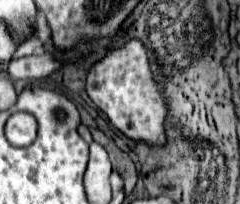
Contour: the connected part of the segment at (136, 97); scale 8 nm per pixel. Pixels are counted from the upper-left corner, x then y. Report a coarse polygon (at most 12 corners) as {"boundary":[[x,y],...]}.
{"boundary":[[140,40],[108,52],[86,92],[128,138],[164,142],[166,104]]}

